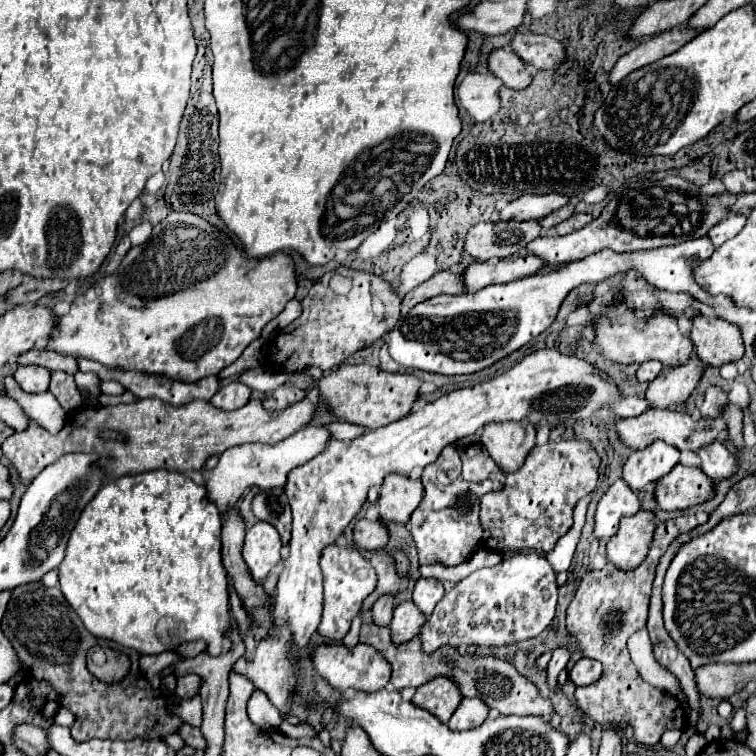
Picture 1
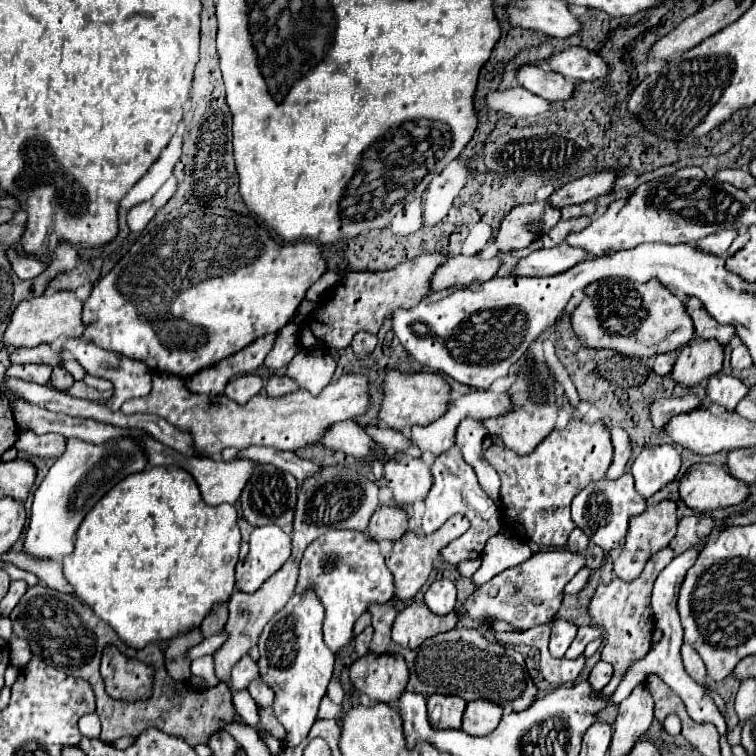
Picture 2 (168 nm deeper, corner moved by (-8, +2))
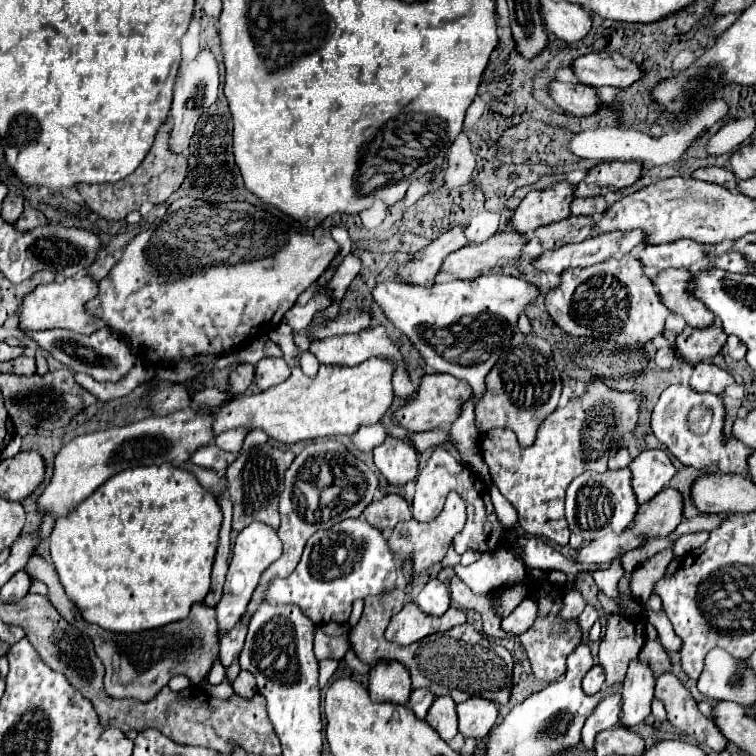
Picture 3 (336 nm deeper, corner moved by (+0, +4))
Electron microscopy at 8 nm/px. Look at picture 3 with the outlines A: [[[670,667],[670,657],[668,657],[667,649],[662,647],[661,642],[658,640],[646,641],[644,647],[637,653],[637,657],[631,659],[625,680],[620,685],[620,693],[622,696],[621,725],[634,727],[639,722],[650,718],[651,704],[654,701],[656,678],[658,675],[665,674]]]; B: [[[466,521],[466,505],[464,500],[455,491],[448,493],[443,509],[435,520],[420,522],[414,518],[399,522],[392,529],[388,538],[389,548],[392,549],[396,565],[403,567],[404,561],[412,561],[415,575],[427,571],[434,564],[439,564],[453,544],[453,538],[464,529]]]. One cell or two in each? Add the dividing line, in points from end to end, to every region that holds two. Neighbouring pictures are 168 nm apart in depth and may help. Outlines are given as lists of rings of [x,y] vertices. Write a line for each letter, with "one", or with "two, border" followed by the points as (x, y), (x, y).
A: two, border (636, 658), (644, 660), (657, 675)
B: one

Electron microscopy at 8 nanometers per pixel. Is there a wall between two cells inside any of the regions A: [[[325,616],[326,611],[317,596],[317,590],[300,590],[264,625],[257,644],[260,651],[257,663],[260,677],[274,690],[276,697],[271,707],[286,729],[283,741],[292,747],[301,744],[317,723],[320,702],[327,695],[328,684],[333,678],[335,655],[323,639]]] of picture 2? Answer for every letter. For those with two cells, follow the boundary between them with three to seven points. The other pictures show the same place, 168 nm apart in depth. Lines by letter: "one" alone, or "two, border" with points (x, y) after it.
A: one

